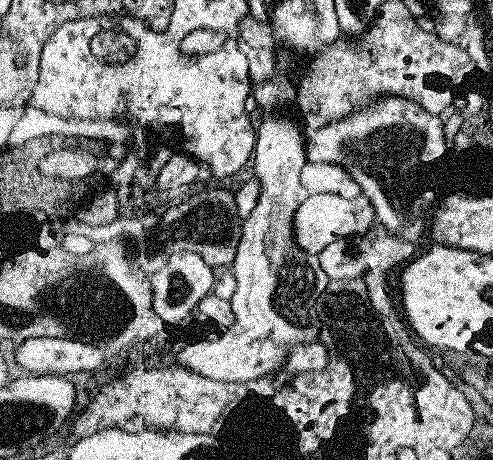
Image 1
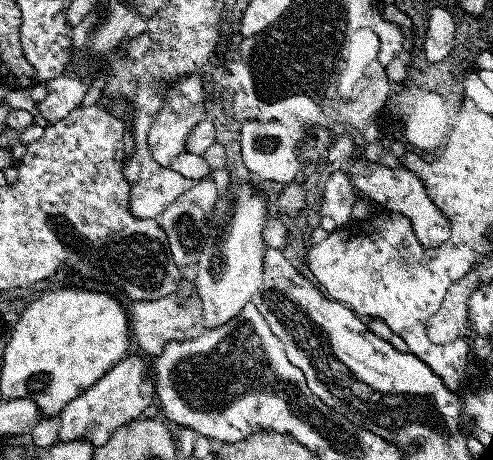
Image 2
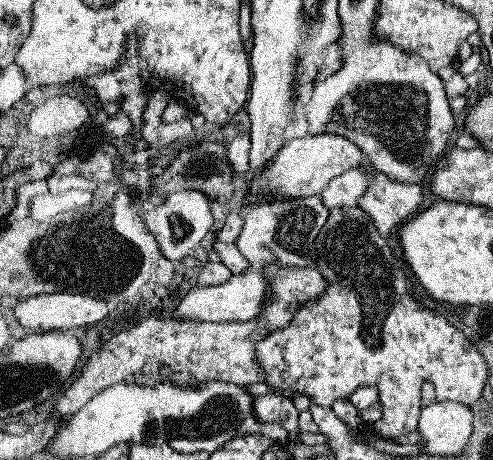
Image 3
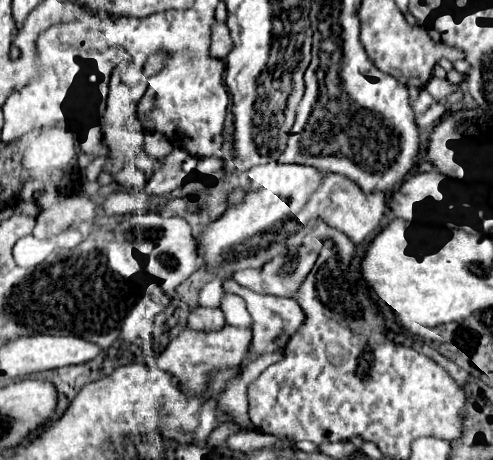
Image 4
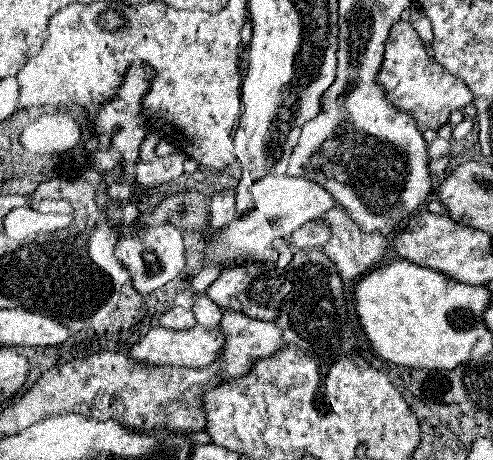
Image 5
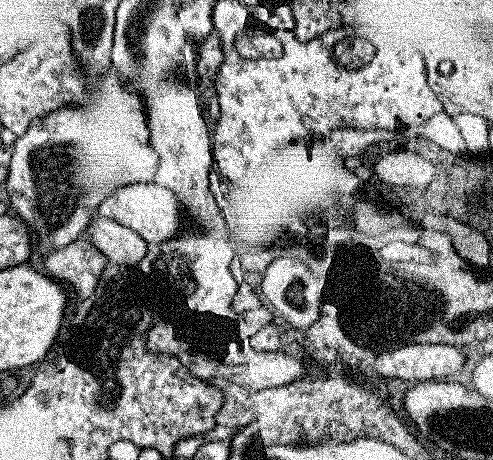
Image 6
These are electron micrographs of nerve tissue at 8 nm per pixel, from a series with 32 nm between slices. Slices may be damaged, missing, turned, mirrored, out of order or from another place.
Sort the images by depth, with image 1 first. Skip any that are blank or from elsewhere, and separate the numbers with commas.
1, 6, 3, 5, 2, 4

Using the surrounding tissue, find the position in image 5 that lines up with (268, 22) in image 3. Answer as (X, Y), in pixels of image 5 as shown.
(266, 56)

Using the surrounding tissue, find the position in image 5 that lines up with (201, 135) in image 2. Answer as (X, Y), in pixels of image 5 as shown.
(174, 322)

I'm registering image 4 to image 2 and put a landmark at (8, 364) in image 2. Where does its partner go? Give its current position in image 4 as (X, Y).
(486, 305)

